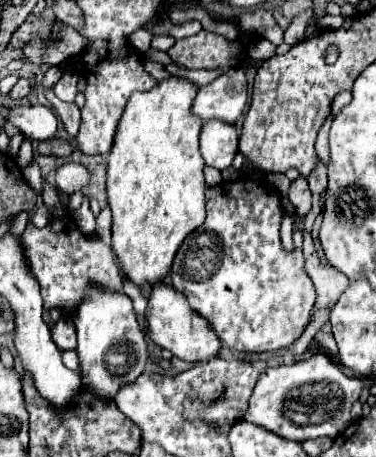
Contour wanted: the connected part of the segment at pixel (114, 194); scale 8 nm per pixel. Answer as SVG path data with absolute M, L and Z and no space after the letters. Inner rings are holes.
M182 76L164 78L154 90L134 92L120 118L114 146L108 154L108 202L112 208L112 252L120 262L122 272L138 286L144 282L162 282L172 266L174 254L182 240L198 228L204 218L204 162L200 154L200 130L202 120L192 114L192 102L196 98L196 84Z

